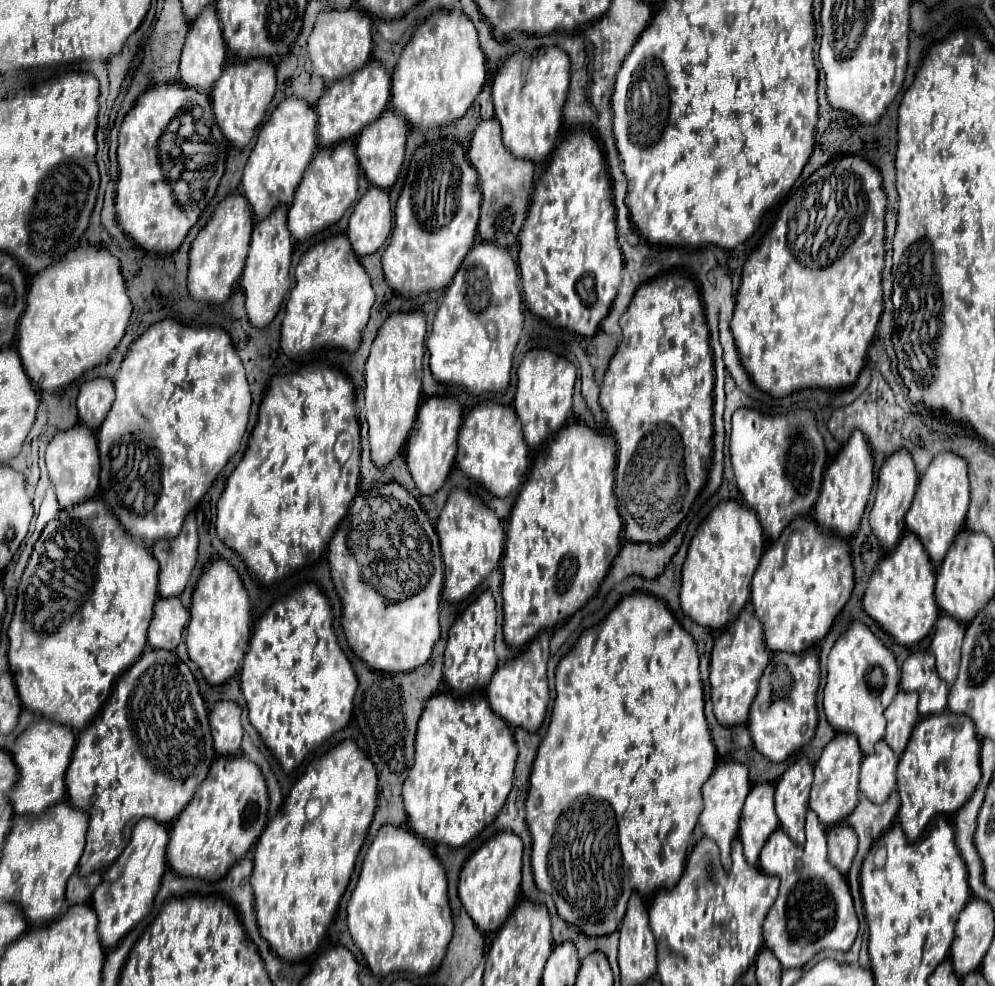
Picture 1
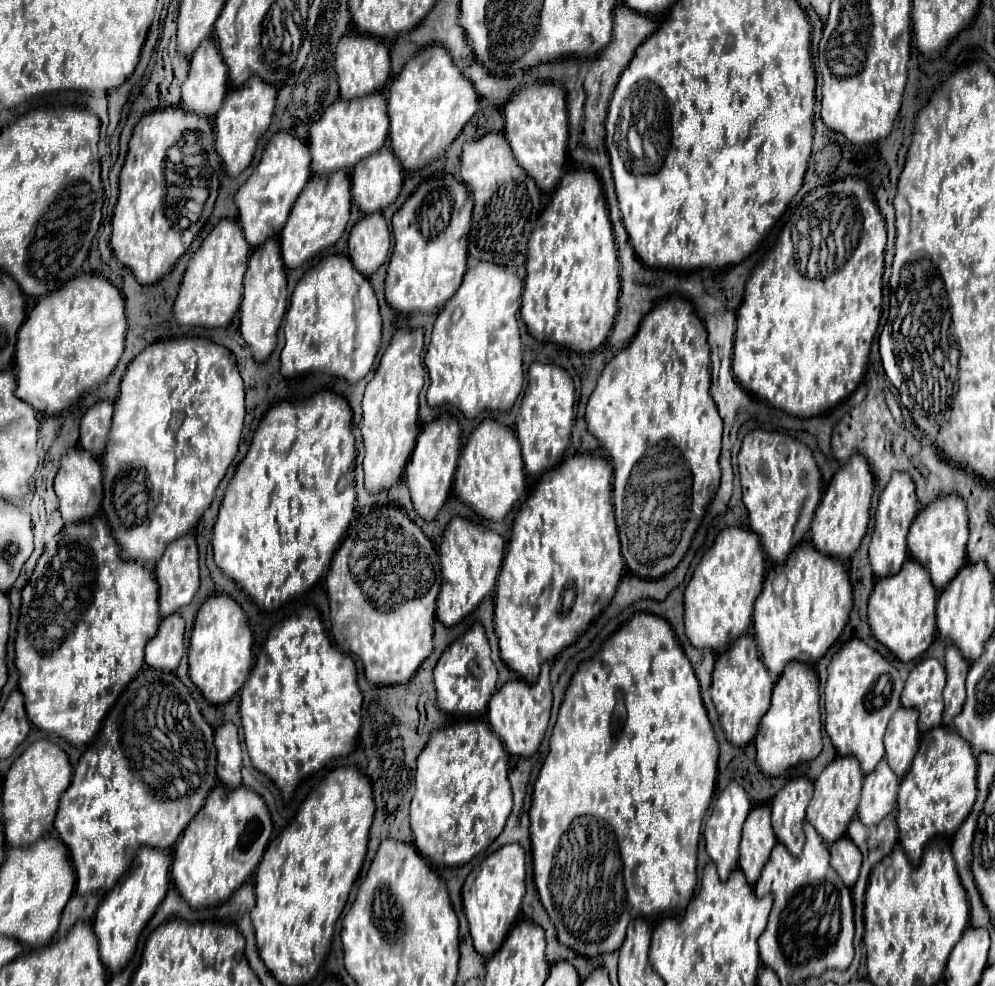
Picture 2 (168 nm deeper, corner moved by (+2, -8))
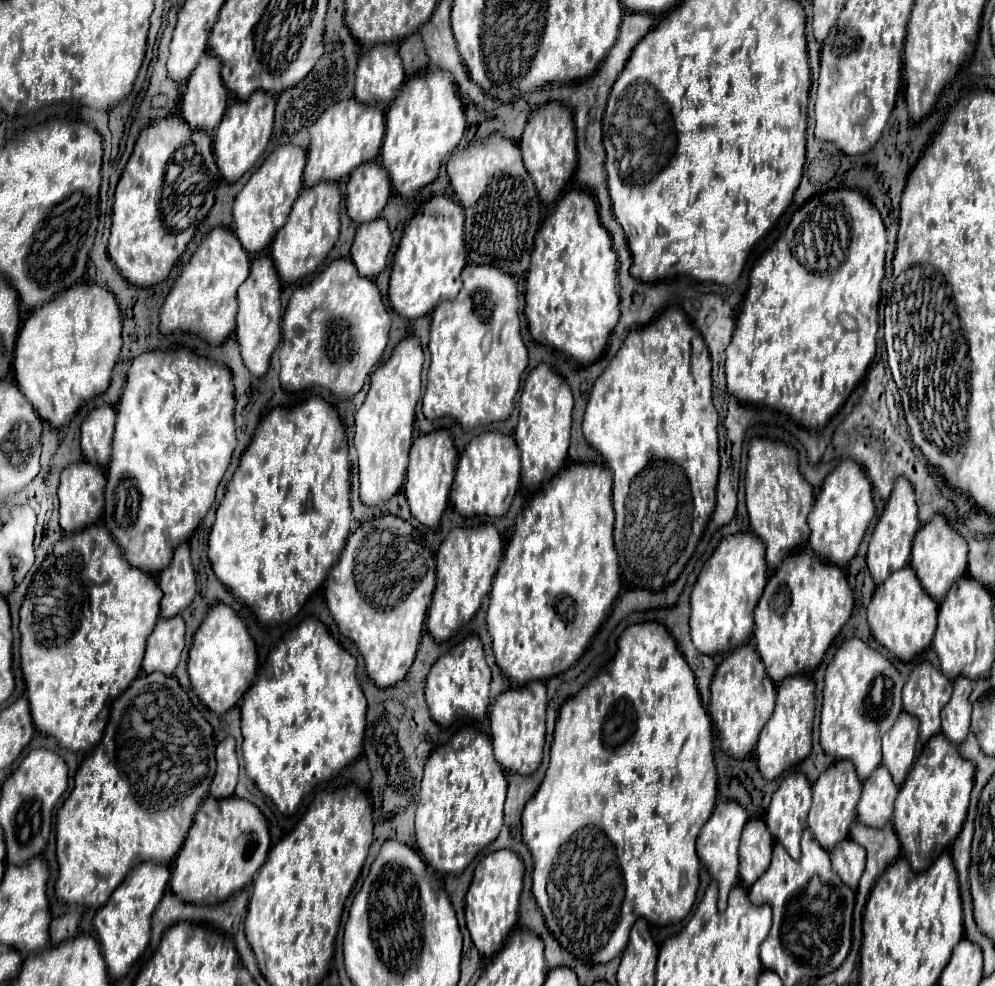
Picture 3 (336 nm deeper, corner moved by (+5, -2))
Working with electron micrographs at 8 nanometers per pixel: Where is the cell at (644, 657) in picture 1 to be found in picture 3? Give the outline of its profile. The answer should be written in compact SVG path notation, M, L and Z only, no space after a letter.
M642 622L632 624L624 630L624 634L618 638L618 650L614 658L604 666L578 694L574 694L570 700L564 702L560 708L556 730L554 730L554 742L550 748L550 764L544 774L544 780L540 782L536 794L528 800L524 812L522 812L522 838L528 844L534 860L534 886L532 894L538 902L538 908L544 914L546 926L554 934L554 938L578 960L588 964L606 964L622 954L630 926L636 918L646 918L652 924L670 924L684 920L692 904L696 900L698 892L698 872L700 872L700 860L696 854L696 840L710 818L716 802L716 768L714 768L714 736L712 736L712 722L706 714L706 710L700 704L700 694L696 688L694 674L690 672L690 666L686 664L684 656L678 652L678 646L674 644L674 638L668 634L668 630L660 622Z

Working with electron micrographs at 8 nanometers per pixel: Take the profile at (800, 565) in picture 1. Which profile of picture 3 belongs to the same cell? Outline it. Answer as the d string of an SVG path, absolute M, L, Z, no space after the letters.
M800 552L788 556L768 580L754 610L754 642L774 682L816 670L824 652L848 622L854 598L842 568Z

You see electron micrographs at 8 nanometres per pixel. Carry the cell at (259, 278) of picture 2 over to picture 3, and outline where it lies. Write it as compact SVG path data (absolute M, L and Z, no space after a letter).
M256 256L250 266L248 280L238 290L238 316L240 322L240 352L246 368L252 376L264 376L270 364L270 356L276 350L282 334L280 334L280 320L282 320L282 304L280 304L280 290L282 282L278 280L278 272L270 256Z

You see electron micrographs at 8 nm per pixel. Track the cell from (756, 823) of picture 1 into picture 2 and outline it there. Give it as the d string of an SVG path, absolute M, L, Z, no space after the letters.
M769 806L753 808L743 826L743 838L739 846L739 868L745 874L749 886L755 886L759 880L775 844L777 840L771 828Z

